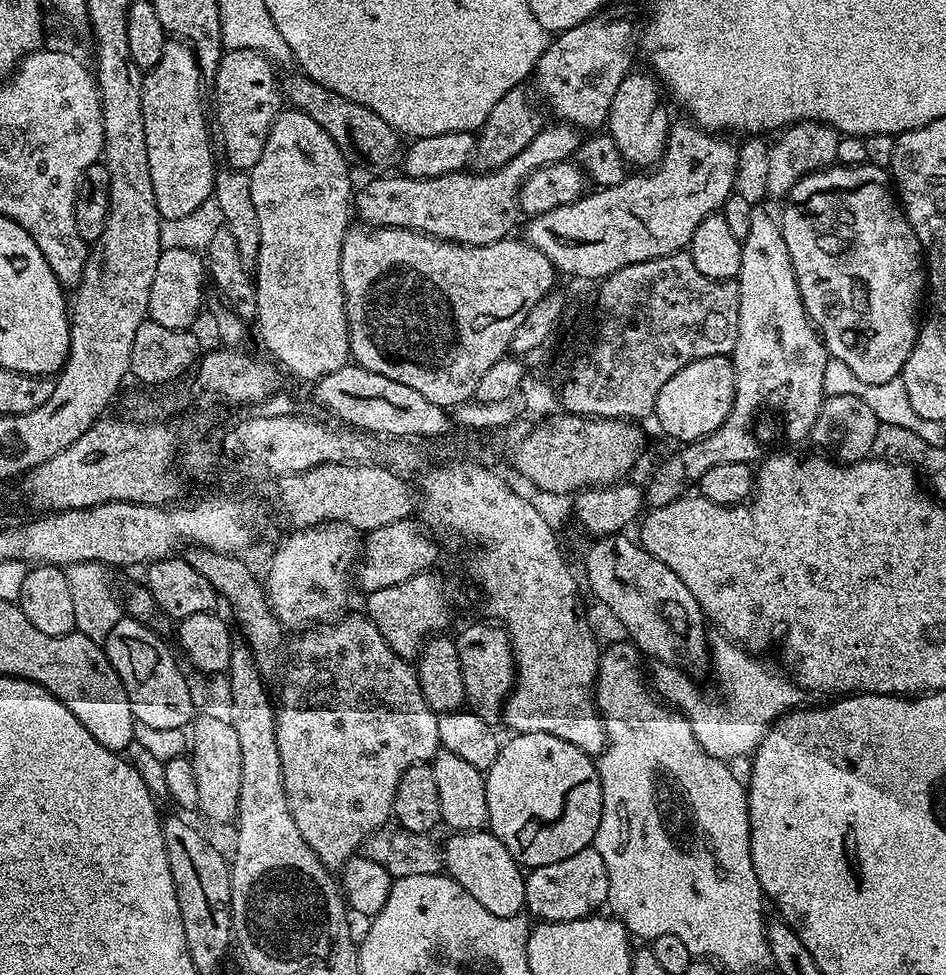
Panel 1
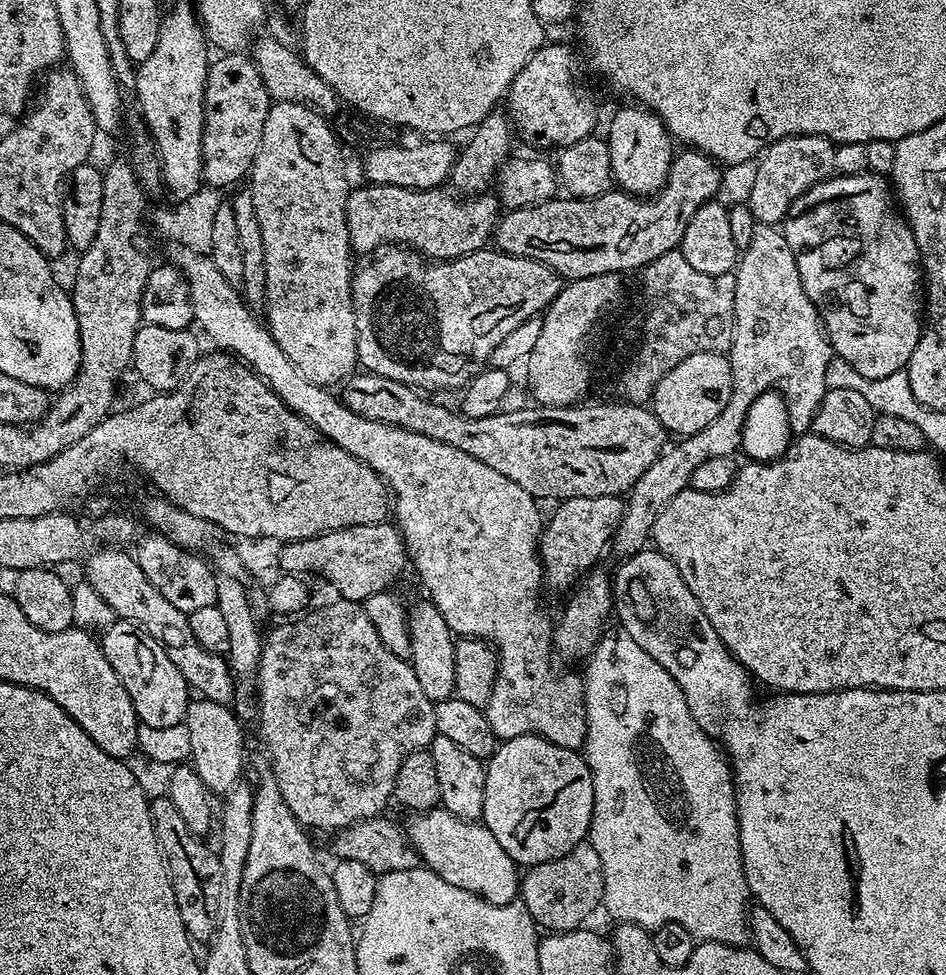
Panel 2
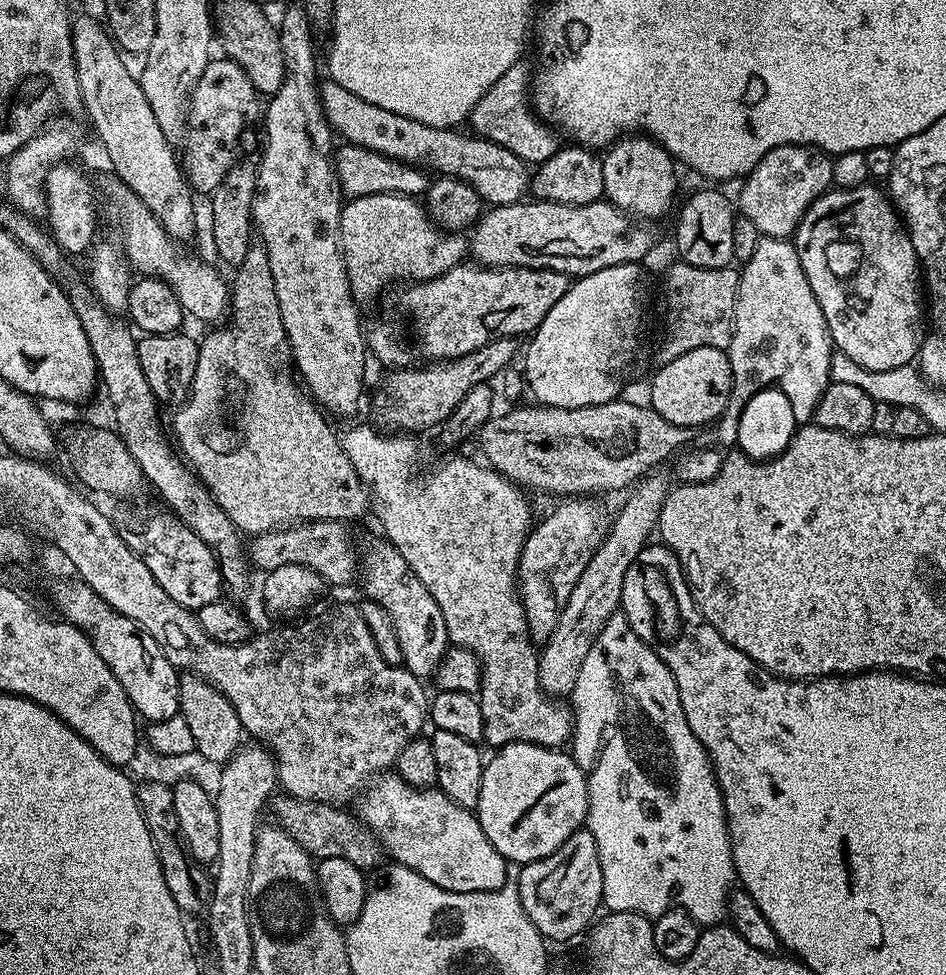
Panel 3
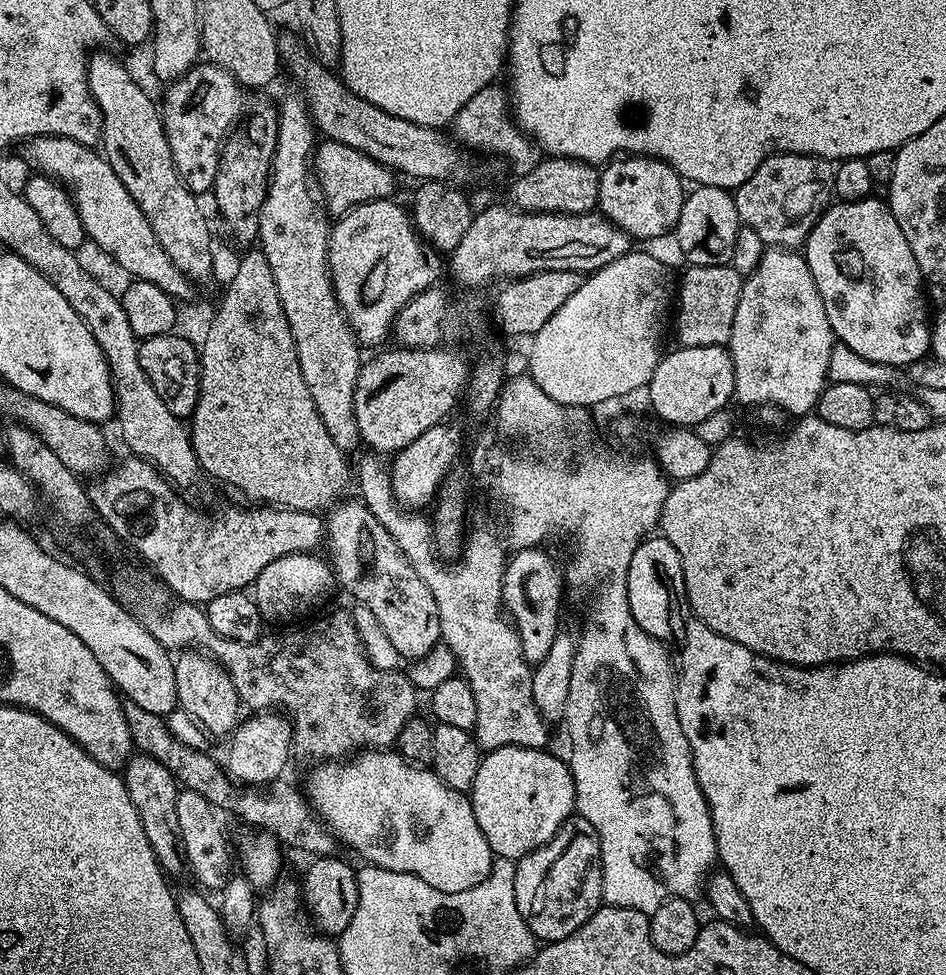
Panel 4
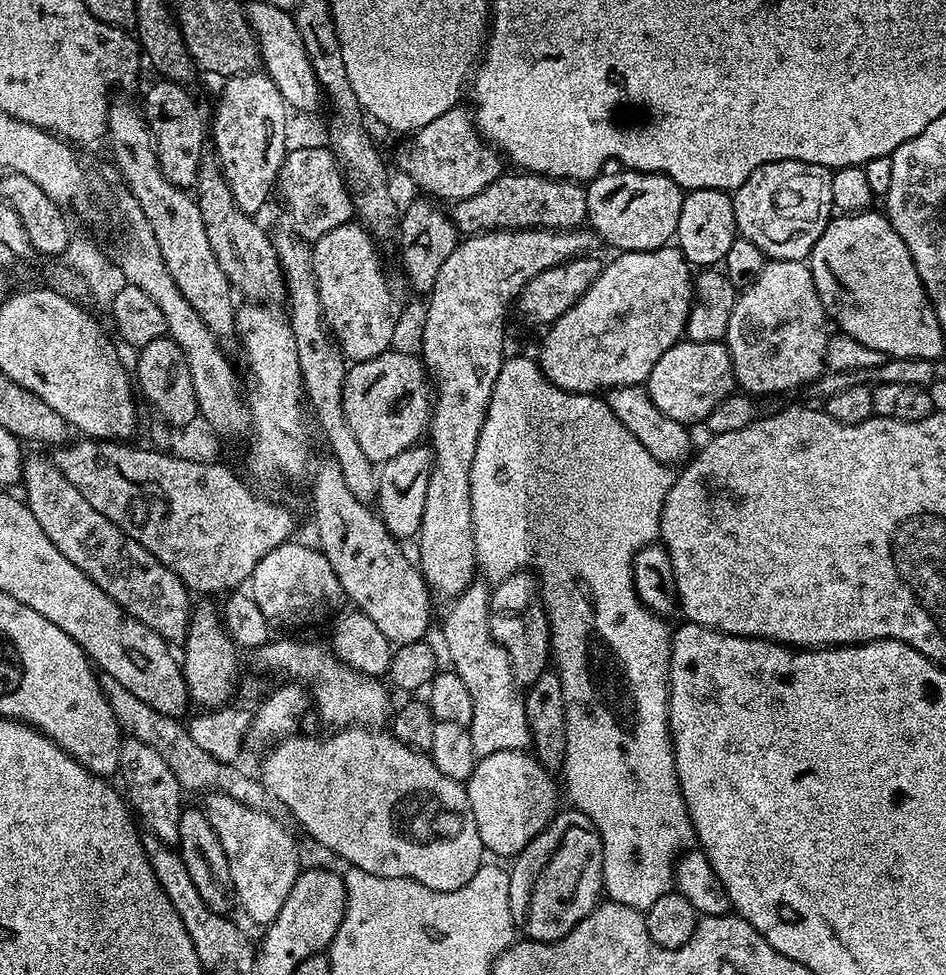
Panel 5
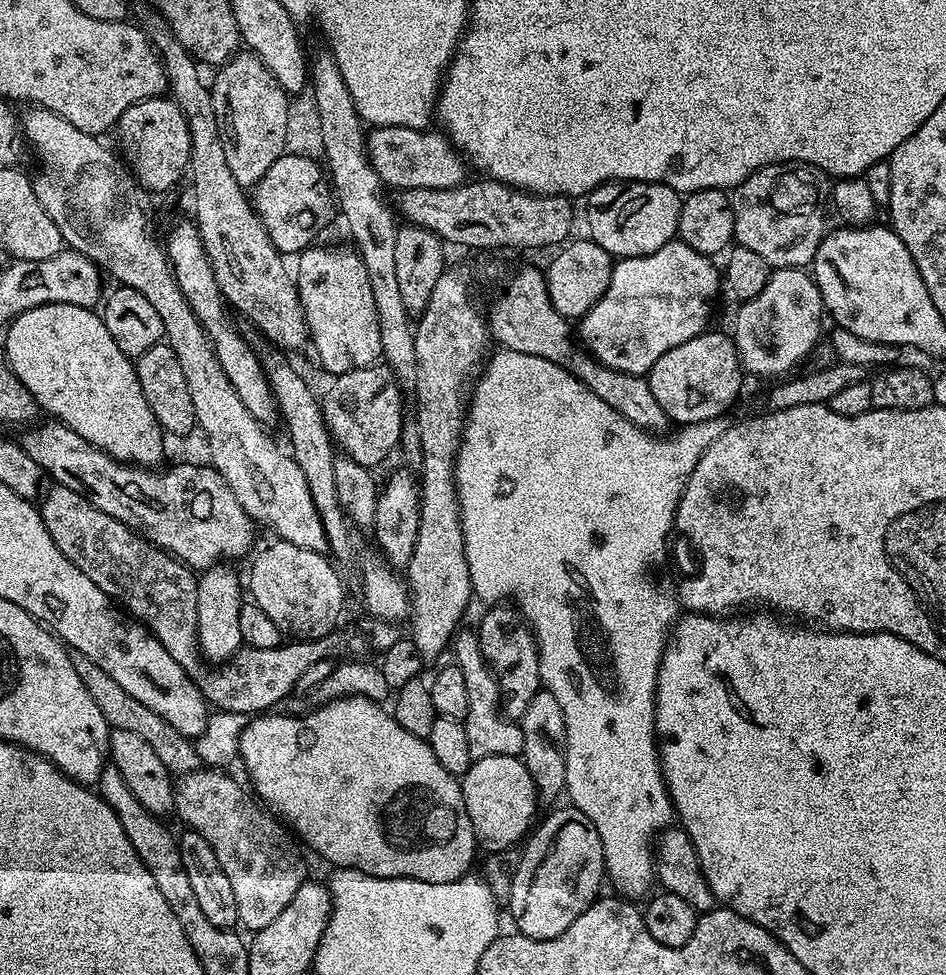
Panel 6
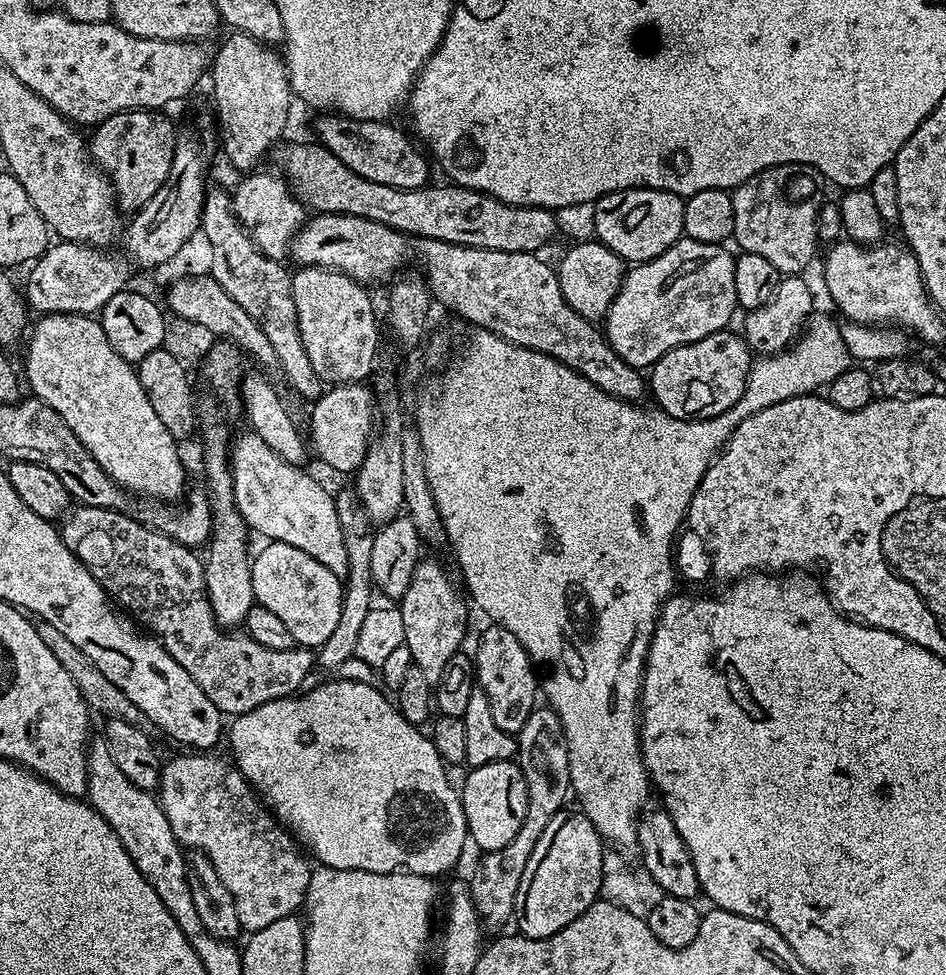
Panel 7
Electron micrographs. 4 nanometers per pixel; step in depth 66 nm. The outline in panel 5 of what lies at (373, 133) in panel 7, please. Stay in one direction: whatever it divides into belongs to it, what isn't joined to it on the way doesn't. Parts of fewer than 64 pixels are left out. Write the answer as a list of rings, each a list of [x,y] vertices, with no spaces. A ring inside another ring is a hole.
[[[471,107],[452,108],[446,114],[442,114],[442,118],[434,118],[430,126],[421,128],[405,140],[408,141],[396,152],[397,166],[424,191],[421,193],[437,201],[455,202],[474,198],[474,194],[486,190],[490,182],[502,175],[501,153],[497,152],[476,129]]]

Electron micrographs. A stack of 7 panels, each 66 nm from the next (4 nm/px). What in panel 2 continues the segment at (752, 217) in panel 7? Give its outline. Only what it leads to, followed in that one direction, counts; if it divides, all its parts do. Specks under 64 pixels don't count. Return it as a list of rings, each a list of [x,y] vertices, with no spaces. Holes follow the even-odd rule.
[[[787,136],[764,149],[755,165],[756,173],[752,176],[752,185],[746,197],[748,209],[754,214],[756,223],[779,225],[803,192],[831,178],[836,172],[835,149],[836,145],[824,136]]]

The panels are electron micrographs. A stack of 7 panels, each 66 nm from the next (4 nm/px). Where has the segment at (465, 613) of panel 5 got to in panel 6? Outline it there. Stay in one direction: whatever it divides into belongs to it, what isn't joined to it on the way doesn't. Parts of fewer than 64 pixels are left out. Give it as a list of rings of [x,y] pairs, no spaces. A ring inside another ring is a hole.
[[[457,631],[450,644],[454,663],[466,674],[466,714],[463,721],[466,726],[466,739],[470,746],[472,761],[495,756],[519,757],[522,750],[522,730],[519,723],[513,722],[500,711],[500,687],[496,681],[496,673],[482,654],[480,639],[475,631]]]

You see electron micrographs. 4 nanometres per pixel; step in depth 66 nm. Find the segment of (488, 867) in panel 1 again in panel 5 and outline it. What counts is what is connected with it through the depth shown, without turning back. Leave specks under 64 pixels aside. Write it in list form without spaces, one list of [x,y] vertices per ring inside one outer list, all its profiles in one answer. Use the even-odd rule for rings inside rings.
[[[353,726],[329,733],[329,736],[289,734],[267,749],[268,757],[258,779],[271,799],[280,803],[322,847],[341,856],[345,865],[366,870],[366,874],[378,874],[378,878],[410,878],[439,892],[466,886],[486,856],[470,810],[467,787],[459,780],[446,778],[434,766],[431,756],[398,742],[391,731]]]

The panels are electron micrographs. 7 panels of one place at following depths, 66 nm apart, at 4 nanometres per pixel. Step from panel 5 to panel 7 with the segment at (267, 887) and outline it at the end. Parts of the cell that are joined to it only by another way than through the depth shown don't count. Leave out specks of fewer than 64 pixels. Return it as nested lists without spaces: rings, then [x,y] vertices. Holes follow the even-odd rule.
[[[216,754],[184,755],[188,756],[176,756],[169,764],[167,761],[163,765],[158,789],[160,805],[174,830],[176,841],[185,849],[206,854],[214,864],[218,878],[222,878],[226,890],[230,890],[234,898],[238,922],[245,933],[257,932],[270,926],[270,922],[278,922],[278,918],[293,915],[296,907],[305,903],[312,877],[312,868],[304,861],[301,845],[281,827],[271,811],[258,802],[257,793],[239,768],[227,759],[224,761],[212,756]]]

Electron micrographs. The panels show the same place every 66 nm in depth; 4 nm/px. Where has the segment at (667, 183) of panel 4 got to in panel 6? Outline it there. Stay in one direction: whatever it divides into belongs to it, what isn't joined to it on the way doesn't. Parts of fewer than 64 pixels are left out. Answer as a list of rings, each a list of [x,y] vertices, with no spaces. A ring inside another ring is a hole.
[[[637,180],[609,182],[589,192],[586,203],[587,235],[613,258],[654,254],[654,250],[662,250],[662,246],[677,239],[682,196],[665,184]]]

